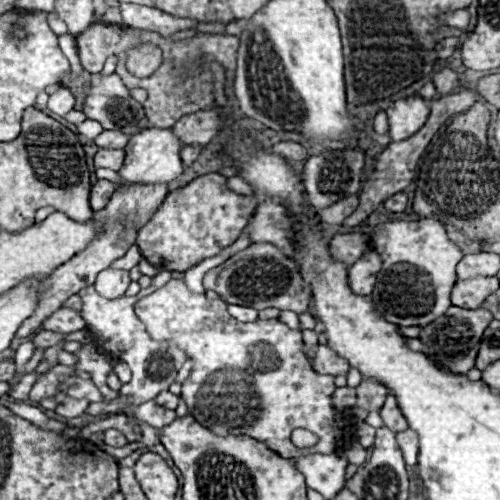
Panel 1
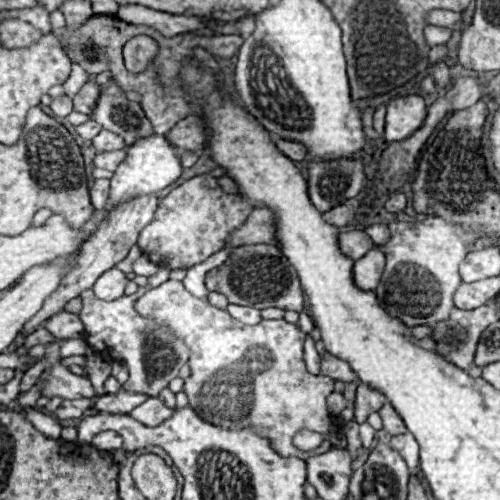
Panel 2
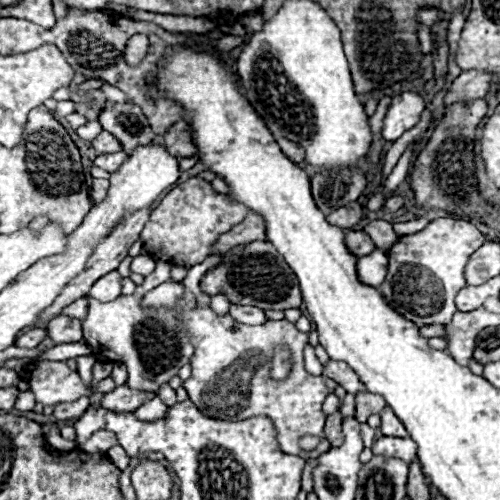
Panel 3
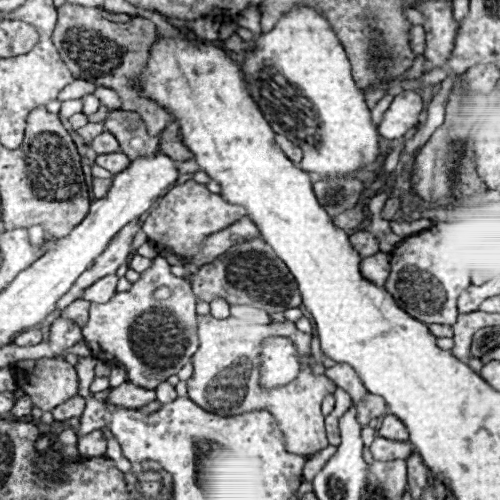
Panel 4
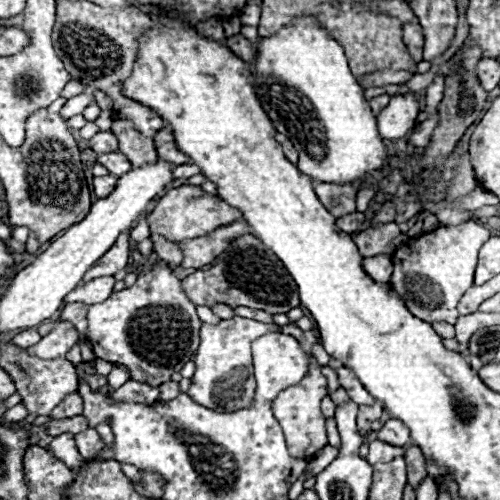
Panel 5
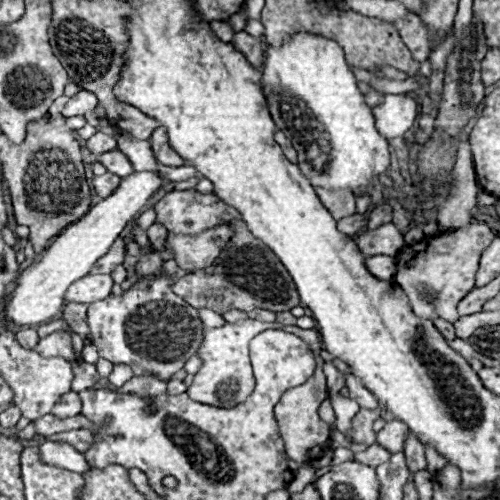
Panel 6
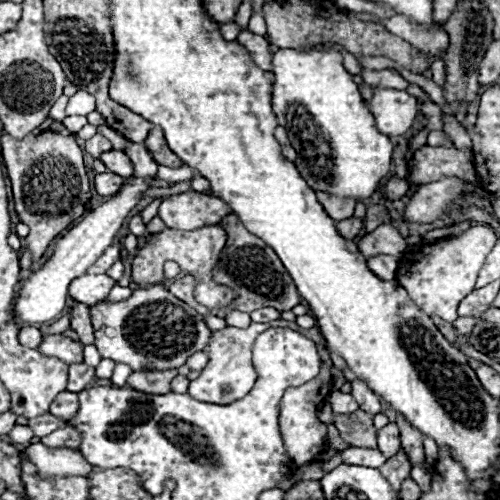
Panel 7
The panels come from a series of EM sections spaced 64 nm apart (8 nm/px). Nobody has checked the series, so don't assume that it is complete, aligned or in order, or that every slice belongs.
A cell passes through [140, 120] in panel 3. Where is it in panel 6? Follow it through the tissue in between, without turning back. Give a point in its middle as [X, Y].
[141, 155]

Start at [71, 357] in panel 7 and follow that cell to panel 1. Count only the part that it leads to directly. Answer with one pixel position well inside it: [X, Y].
[65, 322]

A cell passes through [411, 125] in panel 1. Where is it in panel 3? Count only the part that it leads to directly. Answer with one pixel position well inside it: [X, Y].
[406, 108]

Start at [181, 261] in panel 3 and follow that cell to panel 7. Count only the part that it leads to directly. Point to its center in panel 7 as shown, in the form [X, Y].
[189, 211]

